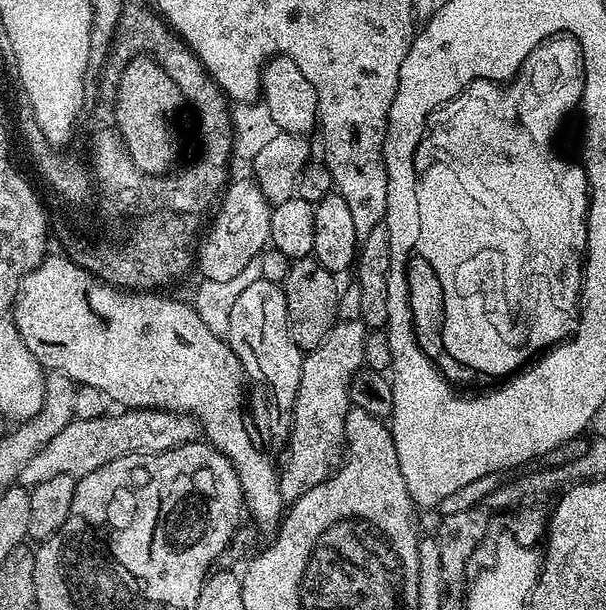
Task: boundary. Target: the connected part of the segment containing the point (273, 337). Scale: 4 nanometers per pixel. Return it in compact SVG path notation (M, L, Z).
M260 278L238 293L238 301L234 301L234 309L230 313L226 342L240 359L243 374L248 377L257 375L264 382L264 391L268 394L269 433L280 441L287 440L292 432L292 410L298 397L304 355L290 337L286 297L281 284Z

